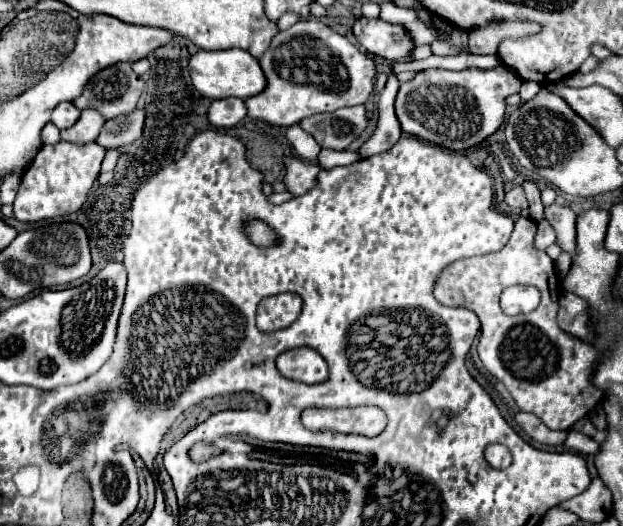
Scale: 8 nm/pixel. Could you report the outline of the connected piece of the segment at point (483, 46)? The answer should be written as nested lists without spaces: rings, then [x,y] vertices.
[[[501,21],[497,25],[493,23],[489,27],[469,31],[469,51],[475,55],[495,55],[497,45],[505,37],[525,37],[525,35],[533,35],[533,33],[539,33],[537,23],[527,23],[527,21],[525,23]]]

